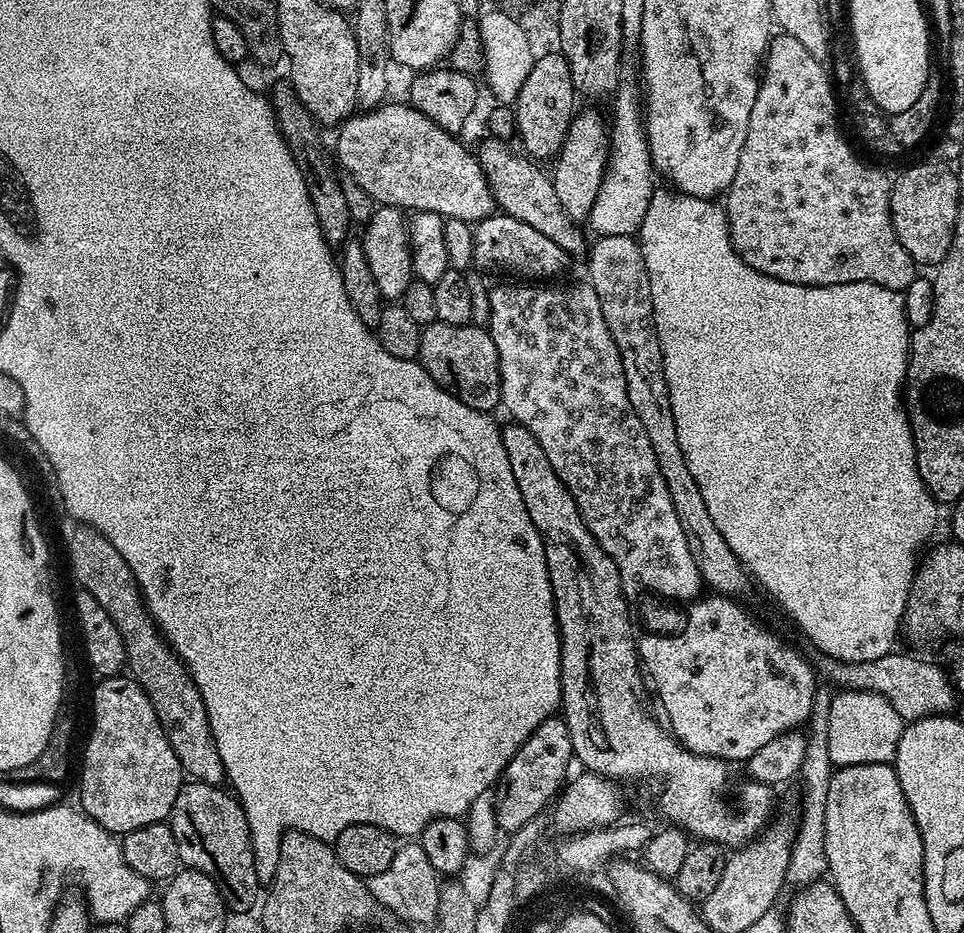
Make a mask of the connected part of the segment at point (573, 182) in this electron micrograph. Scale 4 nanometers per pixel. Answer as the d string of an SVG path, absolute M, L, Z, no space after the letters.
M577 111L573 115L570 126L566 130L566 138L562 142L555 157L556 169L551 169L552 185L558 190L558 202L562 202L562 210L570 214L577 222L589 219L591 208L598 198L599 188L603 184L605 169L610 155L610 128L596 112Z

